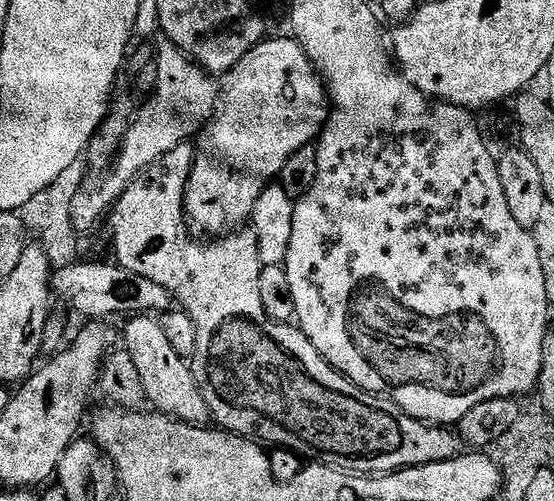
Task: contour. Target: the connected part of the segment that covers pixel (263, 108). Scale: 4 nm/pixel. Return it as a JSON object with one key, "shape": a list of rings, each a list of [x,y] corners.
{"shape":[[[267,38],[257,44],[225,77],[222,97],[217,97],[216,107],[208,123],[196,140],[194,165],[186,187],[186,218],[195,233],[206,238],[221,238],[239,231],[251,223],[254,207],[268,185],[279,179],[286,163],[301,148],[315,143],[330,117],[332,107],[328,88],[314,71],[314,63],[293,38],[273,40]]]}

